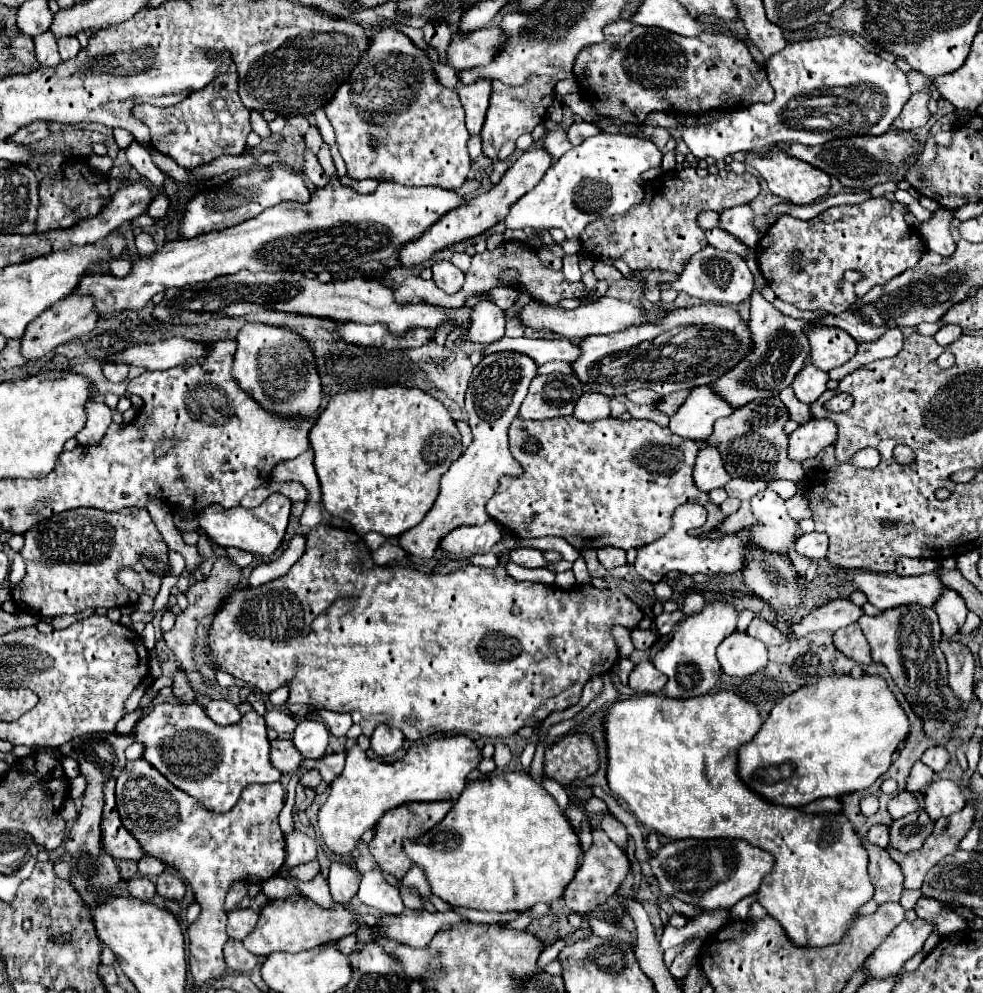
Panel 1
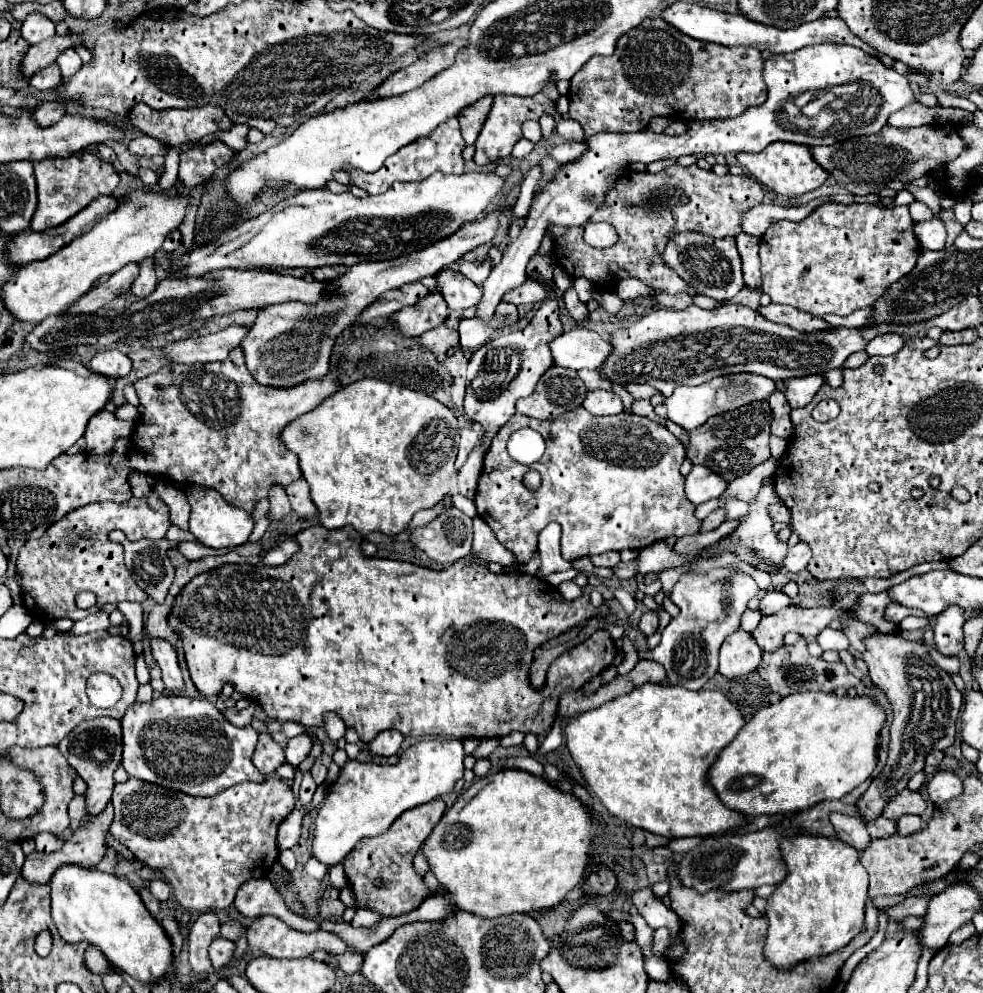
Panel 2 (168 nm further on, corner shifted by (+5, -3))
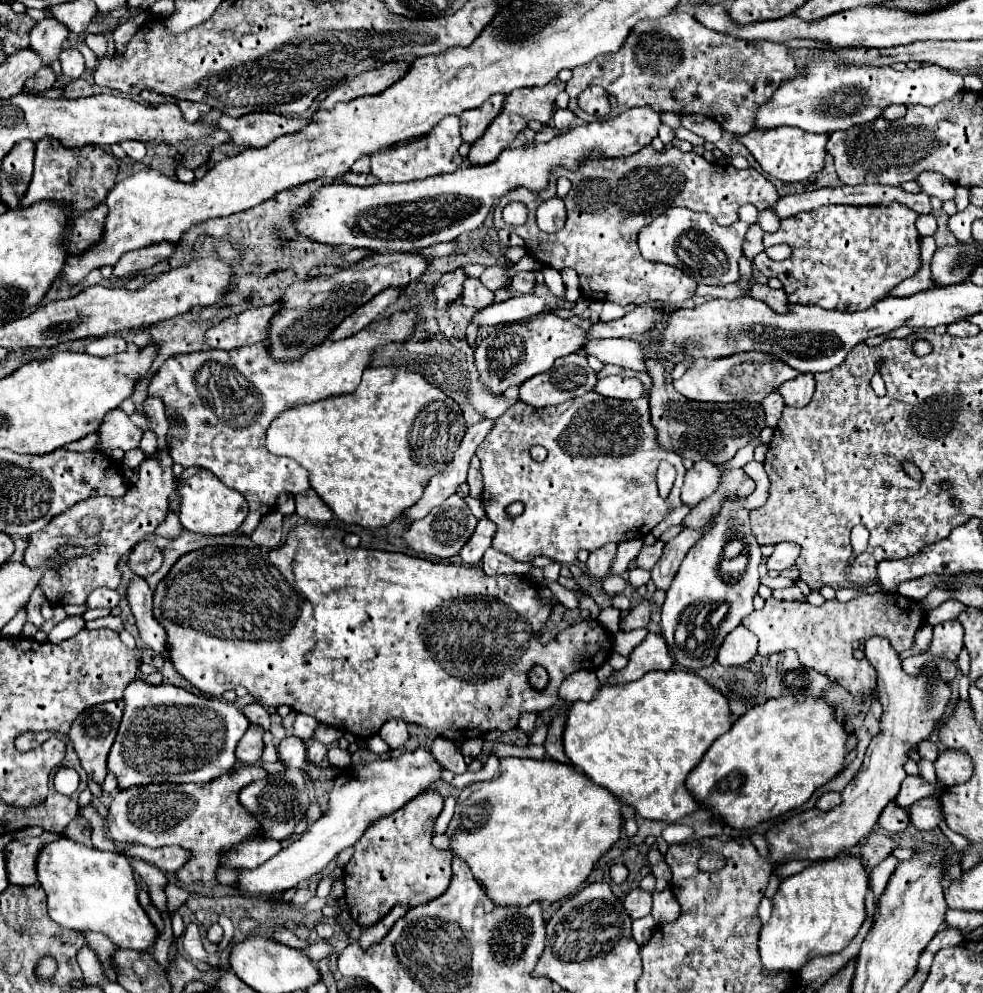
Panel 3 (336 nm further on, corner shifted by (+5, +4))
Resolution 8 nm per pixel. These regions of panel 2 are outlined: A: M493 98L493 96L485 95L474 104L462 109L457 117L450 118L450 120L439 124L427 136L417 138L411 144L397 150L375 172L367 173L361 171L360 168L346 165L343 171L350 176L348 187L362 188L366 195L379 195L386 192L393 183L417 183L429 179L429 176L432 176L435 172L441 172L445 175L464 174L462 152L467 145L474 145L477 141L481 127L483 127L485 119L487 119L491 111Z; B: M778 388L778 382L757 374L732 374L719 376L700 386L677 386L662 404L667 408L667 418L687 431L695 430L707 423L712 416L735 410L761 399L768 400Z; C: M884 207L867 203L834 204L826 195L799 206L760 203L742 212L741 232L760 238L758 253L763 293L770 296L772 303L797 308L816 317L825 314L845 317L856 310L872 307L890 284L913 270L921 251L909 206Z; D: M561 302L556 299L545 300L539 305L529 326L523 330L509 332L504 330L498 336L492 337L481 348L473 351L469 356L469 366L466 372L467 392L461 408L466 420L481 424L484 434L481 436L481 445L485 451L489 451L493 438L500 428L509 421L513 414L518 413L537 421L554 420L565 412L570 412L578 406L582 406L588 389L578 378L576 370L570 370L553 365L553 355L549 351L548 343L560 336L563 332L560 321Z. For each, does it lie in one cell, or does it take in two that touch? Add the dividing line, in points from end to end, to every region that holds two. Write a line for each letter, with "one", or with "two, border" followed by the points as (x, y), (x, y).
A: two, border (456, 117), (460, 134), (468, 144)
B: one
C: two, border (830, 201), (813, 208), (799, 220), (779, 219), (773, 222), (759, 237)
D: two, border (552, 366), (538, 379), (533, 391), (521, 397), (515, 403), (516, 412)

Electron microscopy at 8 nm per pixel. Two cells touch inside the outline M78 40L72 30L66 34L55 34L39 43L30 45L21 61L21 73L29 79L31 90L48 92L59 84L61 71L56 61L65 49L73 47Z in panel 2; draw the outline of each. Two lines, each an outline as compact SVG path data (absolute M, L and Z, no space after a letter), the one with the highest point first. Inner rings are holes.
M69 29L63 36L55 34L39 43L31 44L25 58L21 61L21 73L24 73L24 77L27 79L32 78L33 73L41 70L44 66L56 63L61 52L73 47L77 41L72 30Z
M56 63L48 64L41 68L41 70L33 73L32 78L29 79L31 90L37 92L48 92L54 89L54 86L59 84L61 78L61 71Z

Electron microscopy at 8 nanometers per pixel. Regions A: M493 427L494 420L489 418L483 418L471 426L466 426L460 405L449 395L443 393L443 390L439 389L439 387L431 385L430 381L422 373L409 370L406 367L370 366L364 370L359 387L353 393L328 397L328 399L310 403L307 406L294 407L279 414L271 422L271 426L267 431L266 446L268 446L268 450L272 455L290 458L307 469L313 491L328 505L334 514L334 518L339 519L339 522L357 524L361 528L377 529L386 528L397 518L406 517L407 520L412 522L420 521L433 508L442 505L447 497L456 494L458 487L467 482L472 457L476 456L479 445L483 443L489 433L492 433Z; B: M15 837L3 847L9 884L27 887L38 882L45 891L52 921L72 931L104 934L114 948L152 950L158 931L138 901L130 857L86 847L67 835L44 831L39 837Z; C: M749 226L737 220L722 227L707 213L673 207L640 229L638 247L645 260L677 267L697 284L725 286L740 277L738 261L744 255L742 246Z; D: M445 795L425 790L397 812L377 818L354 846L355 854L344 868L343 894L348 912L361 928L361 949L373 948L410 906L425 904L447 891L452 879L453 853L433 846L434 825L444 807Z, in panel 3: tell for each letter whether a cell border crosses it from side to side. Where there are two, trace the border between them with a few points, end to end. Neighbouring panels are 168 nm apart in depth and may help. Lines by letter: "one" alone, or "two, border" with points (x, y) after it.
A: two, border (468, 426), (452, 458), (424, 486), (420, 497), (401, 514), (402, 517)
B: two, border (60, 833), (37, 852), (36, 860), (33, 863), (36, 881)
C: one
D: two, border (409, 906), (406, 904), (396, 905), (375, 924), (362, 928)

